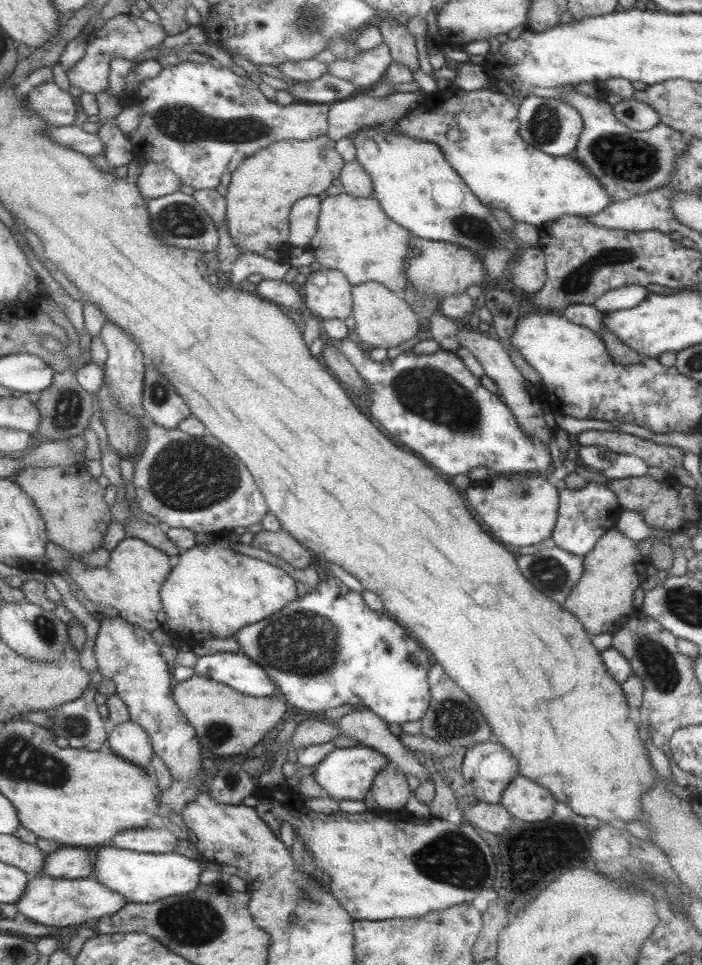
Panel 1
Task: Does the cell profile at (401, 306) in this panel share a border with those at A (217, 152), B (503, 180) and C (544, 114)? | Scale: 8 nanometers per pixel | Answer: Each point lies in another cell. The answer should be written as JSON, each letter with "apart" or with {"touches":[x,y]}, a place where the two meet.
{"A":"apart","B":"apart","C":"apart"}

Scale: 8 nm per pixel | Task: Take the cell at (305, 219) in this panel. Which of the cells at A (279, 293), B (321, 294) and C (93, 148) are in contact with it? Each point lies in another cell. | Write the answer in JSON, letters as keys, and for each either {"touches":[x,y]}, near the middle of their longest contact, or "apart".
{"A":"apart","B":"apart","C":"apart"}

